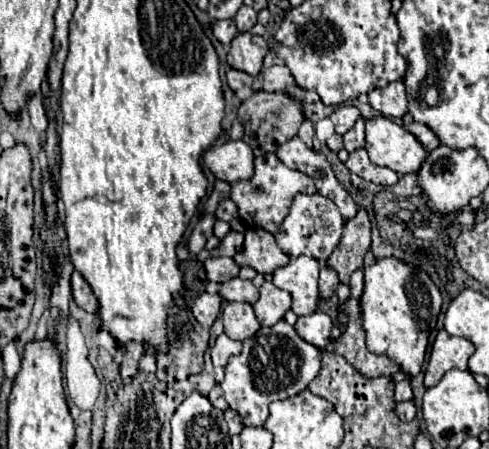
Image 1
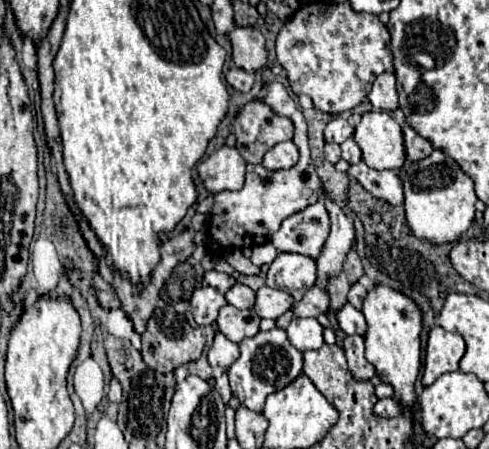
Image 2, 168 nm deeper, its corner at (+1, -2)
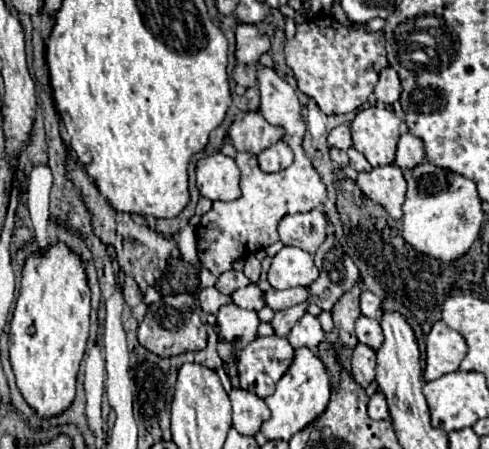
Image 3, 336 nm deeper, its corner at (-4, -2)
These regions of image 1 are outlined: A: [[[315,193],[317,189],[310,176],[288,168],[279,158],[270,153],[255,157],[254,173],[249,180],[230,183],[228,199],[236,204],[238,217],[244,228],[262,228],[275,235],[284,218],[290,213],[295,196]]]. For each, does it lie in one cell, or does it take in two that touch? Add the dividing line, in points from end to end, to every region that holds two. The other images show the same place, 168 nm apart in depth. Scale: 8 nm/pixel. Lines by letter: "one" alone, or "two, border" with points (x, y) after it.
A: one

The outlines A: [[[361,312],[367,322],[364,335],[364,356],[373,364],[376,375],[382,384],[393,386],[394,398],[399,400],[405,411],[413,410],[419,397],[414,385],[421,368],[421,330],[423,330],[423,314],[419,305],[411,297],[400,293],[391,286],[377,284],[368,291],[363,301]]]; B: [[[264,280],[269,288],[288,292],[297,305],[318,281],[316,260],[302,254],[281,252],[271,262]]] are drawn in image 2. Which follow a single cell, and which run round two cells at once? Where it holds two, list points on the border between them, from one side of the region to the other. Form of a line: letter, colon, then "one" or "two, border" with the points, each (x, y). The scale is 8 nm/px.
A: one
B: one

